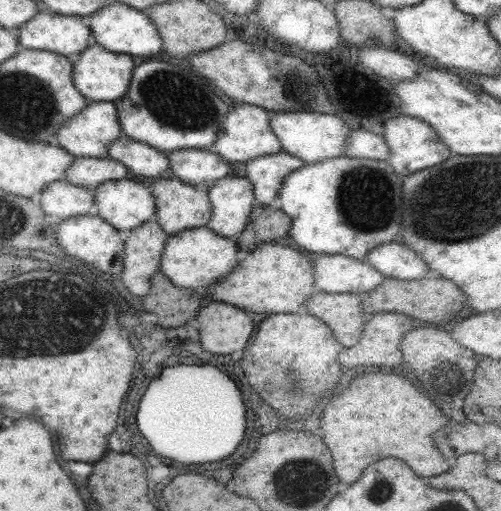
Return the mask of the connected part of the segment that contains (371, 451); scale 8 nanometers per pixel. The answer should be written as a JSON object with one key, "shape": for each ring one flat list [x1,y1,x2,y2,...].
{"shape":[[364,371,364,375,356,377,350,381,346,389,342,389,338,395,334,395,326,407,322,409,320,417,320,429,324,431,324,443,332,453,332,467,334,473,342,483,354,483,364,467,370,463,376,463,378,459,384,457,396,457,403,460,407,466,420,478,439,475,449,470,448,464,439,450,432,445,432,433,437,431,446,423,438,407,422,397,418,391,412,387,409,381,400,381,396,375,386,375,385,372]]}

